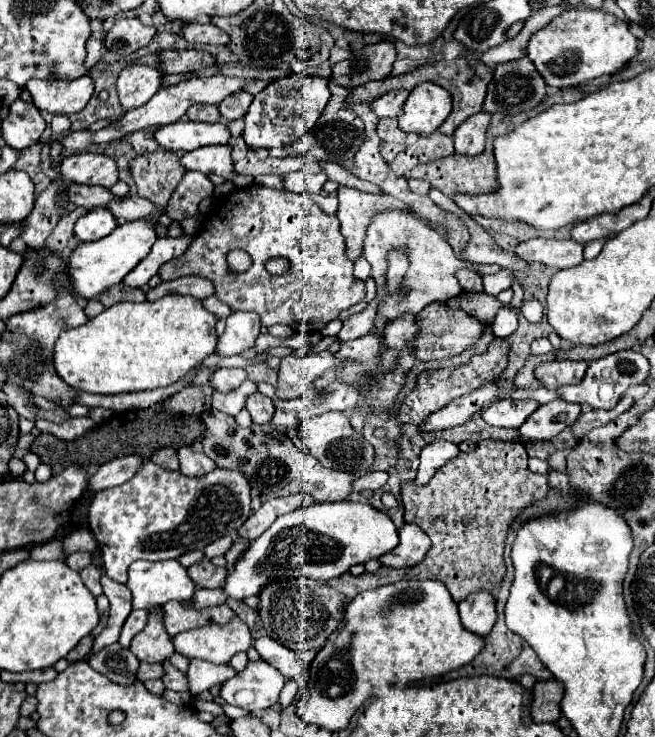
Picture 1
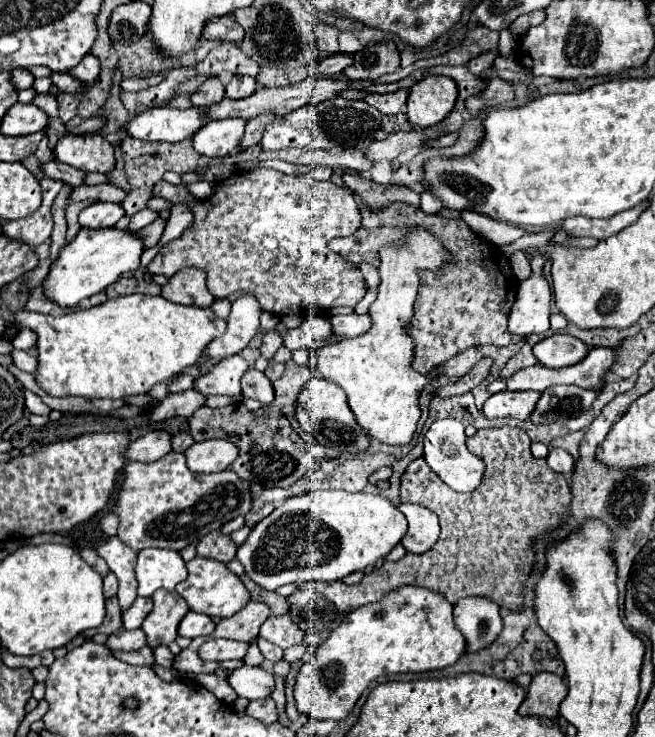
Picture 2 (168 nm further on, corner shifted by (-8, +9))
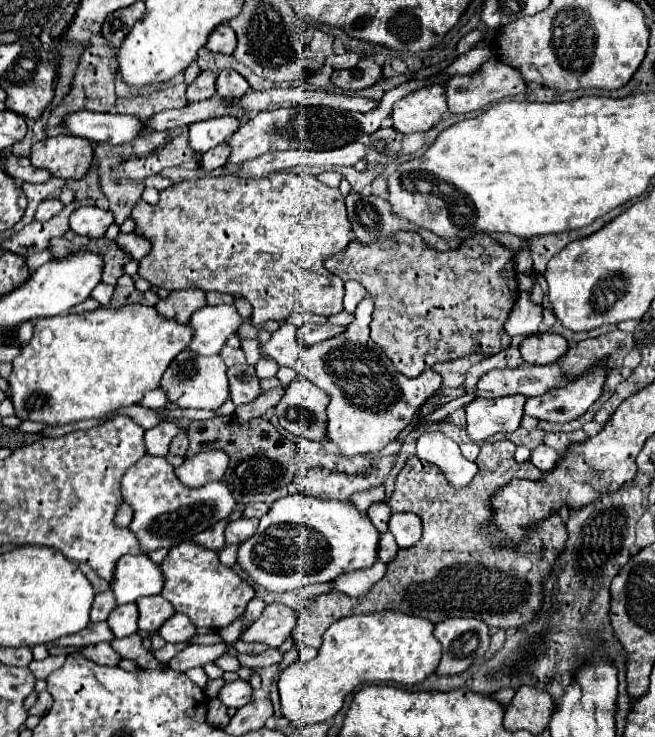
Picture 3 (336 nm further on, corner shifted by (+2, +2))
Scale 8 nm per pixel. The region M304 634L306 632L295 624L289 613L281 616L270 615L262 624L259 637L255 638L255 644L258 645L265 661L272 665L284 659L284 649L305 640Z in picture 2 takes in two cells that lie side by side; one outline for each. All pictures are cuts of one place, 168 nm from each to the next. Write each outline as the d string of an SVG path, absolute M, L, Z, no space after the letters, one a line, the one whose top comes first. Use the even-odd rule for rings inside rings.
M289 613L281 616L268 616L268 619L264 621L259 630L259 637L283 649L301 643L305 640L304 634L306 632L303 632L295 624Z
M256 637L255 644L258 645L260 652L262 652L264 659L268 664L272 665L273 663L278 662L278 660L284 659L284 649L279 648L279 646L276 646L271 642L267 642L264 638Z

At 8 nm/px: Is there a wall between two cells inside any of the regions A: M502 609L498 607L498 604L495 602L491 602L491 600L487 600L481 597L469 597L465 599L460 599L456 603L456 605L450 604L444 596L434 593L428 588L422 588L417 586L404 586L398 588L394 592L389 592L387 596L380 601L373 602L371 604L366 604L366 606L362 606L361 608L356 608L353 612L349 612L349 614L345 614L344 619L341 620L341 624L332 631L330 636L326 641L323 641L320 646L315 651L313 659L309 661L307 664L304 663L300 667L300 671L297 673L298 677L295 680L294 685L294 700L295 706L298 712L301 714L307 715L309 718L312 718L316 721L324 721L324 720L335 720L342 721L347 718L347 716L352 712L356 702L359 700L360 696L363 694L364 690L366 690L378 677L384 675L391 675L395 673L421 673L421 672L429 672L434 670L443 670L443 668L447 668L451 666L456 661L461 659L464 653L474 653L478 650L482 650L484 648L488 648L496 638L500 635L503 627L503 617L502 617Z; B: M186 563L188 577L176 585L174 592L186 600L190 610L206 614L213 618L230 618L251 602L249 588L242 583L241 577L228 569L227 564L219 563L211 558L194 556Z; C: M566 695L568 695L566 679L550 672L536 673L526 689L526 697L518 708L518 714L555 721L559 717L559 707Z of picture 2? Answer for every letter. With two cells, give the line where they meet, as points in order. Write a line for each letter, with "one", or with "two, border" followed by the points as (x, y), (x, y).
A: two, border (453, 605), (452, 621), (464, 639), (465, 652)
B: one
C: one

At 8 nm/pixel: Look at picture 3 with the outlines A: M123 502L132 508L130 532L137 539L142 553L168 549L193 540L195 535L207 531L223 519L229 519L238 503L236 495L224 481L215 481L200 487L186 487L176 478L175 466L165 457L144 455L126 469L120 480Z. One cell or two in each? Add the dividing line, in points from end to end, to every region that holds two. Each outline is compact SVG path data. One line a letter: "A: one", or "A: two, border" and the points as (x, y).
A: one

